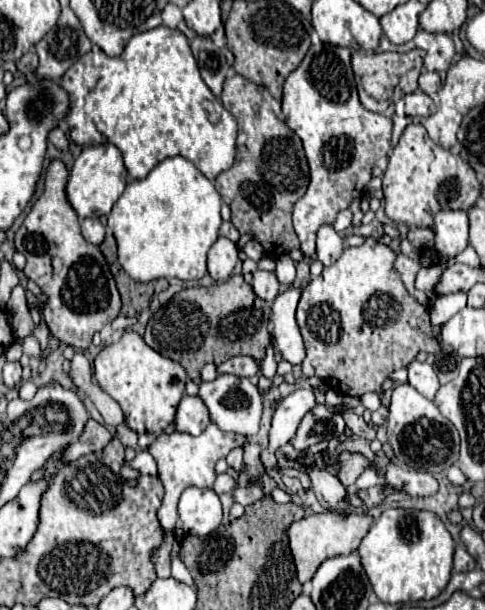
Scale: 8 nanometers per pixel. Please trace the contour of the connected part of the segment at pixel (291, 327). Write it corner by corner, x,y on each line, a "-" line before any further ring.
304,287
286,289
280,293
272,305
272,323
274,323
274,345
290,365
302,365
306,357
304,341
296,323
296,305

